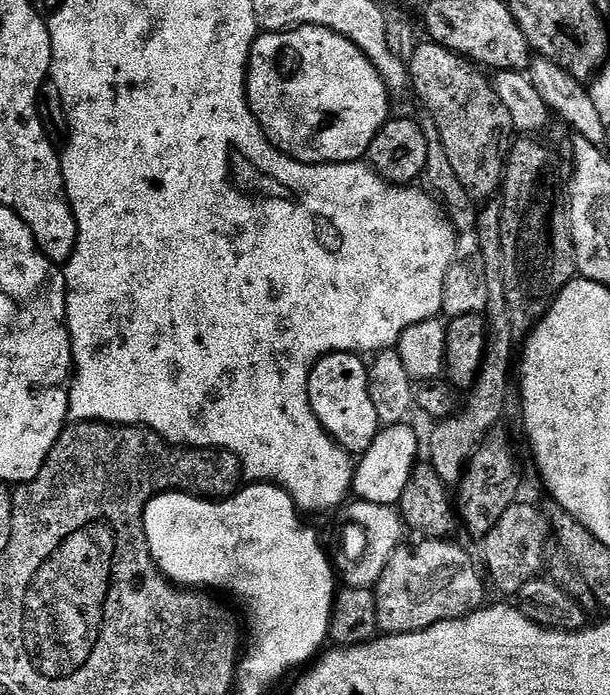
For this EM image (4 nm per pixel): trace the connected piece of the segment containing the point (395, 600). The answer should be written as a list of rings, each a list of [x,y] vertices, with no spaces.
[[[424,538],[413,548],[397,548],[374,585],[377,626],[381,633],[397,636],[417,632],[438,622],[467,616],[485,603],[485,577],[481,569],[478,564],[476,569],[466,549],[450,541],[448,538]]]

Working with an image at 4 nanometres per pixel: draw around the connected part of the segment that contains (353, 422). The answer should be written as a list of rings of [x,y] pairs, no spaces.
[[[350,352],[323,356],[308,375],[308,404],[328,435],[349,454],[363,454],[374,442],[382,425],[370,402],[368,370],[365,361]]]

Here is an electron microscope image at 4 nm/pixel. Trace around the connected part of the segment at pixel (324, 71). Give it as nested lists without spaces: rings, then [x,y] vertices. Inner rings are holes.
[[[326,29],[325,32],[312,32],[312,36],[306,38],[304,44],[300,42],[298,48],[300,52],[304,52],[306,60],[308,60],[308,50],[314,52],[312,74],[304,72],[288,86],[276,86],[274,82],[268,84],[268,78],[274,80],[274,74],[248,74],[246,87],[249,108],[257,116],[264,108],[270,108],[272,102],[272,112],[274,108],[278,112],[284,92],[290,92],[292,98],[284,98],[284,120],[288,108],[288,112],[290,114],[296,112],[294,116],[298,116],[300,122],[304,122],[304,126],[308,128],[286,130],[284,132],[286,138],[278,140],[280,145],[276,149],[282,152],[284,146],[284,155],[291,156],[302,164],[344,164],[359,161],[367,153],[372,140],[390,116],[388,113],[390,92],[379,70],[364,56],[358,46],[354,46],[346,37],[339,36],[330,29]],[[350,107],[360,107],[361,114],[365,116],[363,120],[360,113],[350,113]]]

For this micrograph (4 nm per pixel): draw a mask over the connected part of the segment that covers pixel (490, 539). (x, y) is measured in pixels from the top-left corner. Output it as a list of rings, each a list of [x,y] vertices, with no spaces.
[[[517,502],[512,505],[512,507],[508,508],[506,510],[506,514],[502,514],[502,518],[498,518],[498,526],[494,526],[494,530],[490,530],[490,534],[486,534],[482,538],[482,544],[484,544],[484,564],[483,567],[486,569],[488,567],[487,575],[490,577],[492,575],[492,580],[494,583],[496,583],[496,588],[500,592],[510,592],[510,594],[516,594],[520,590],[522,590],[522,586],[525,586],[528,582],[531,580],[537,579],[545,571],[545,560],[544,560],[544,554],[545,549],[548,548],[550,544],[550,529],[548,526],[548,521],[544,519],[543,511],[539,507],[535,508],[532,504],[523,504],[523,502]]]

